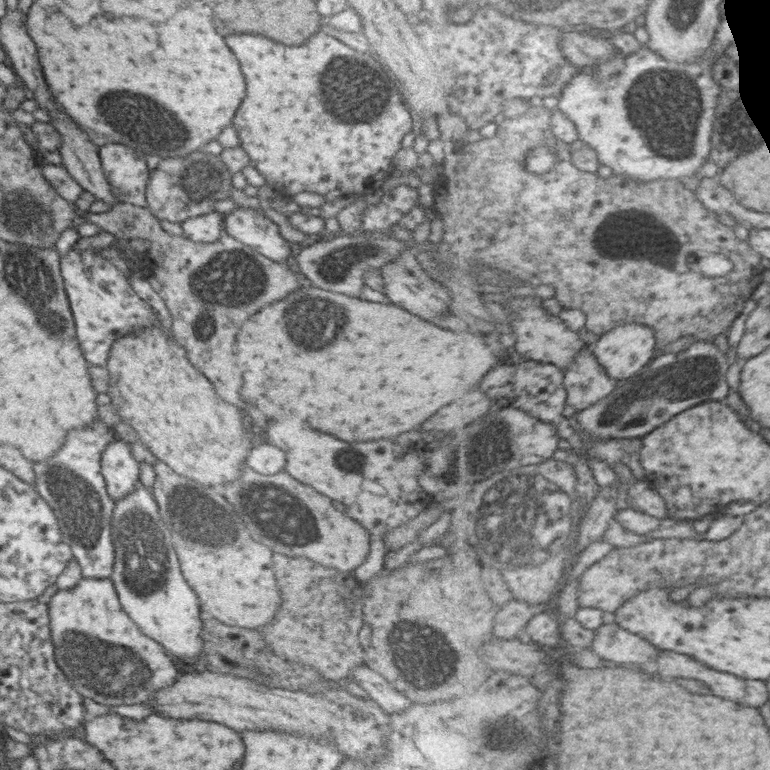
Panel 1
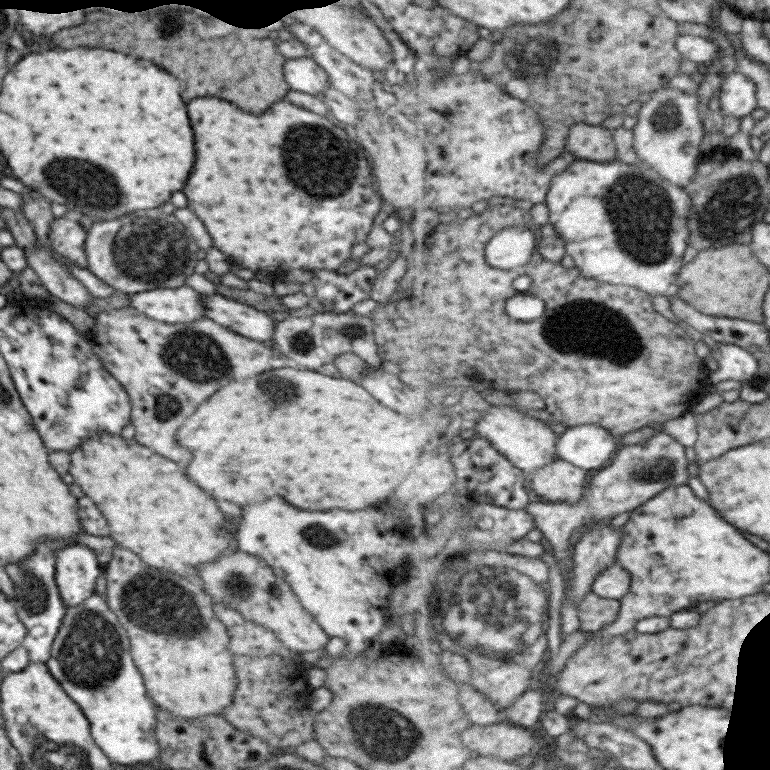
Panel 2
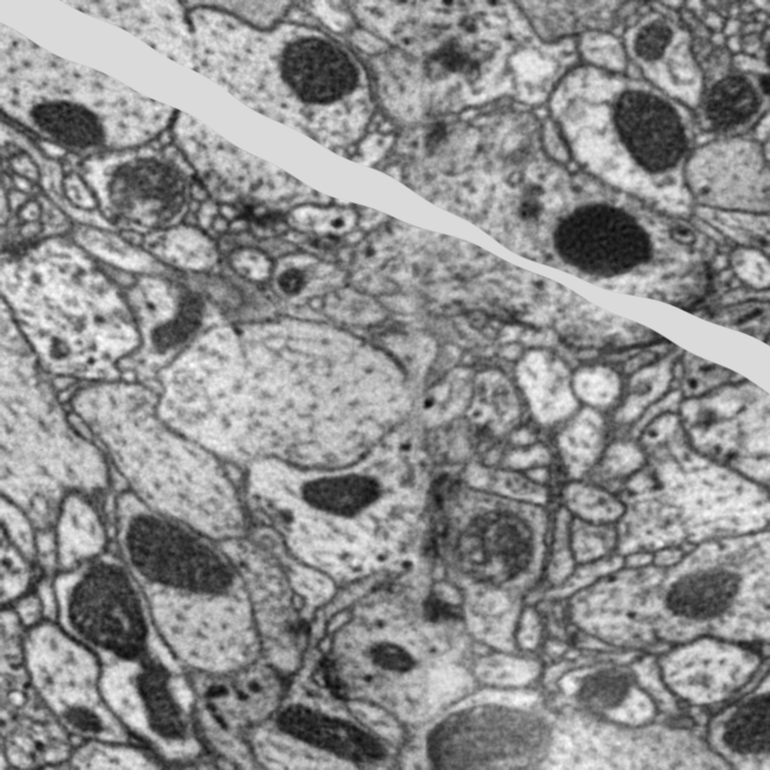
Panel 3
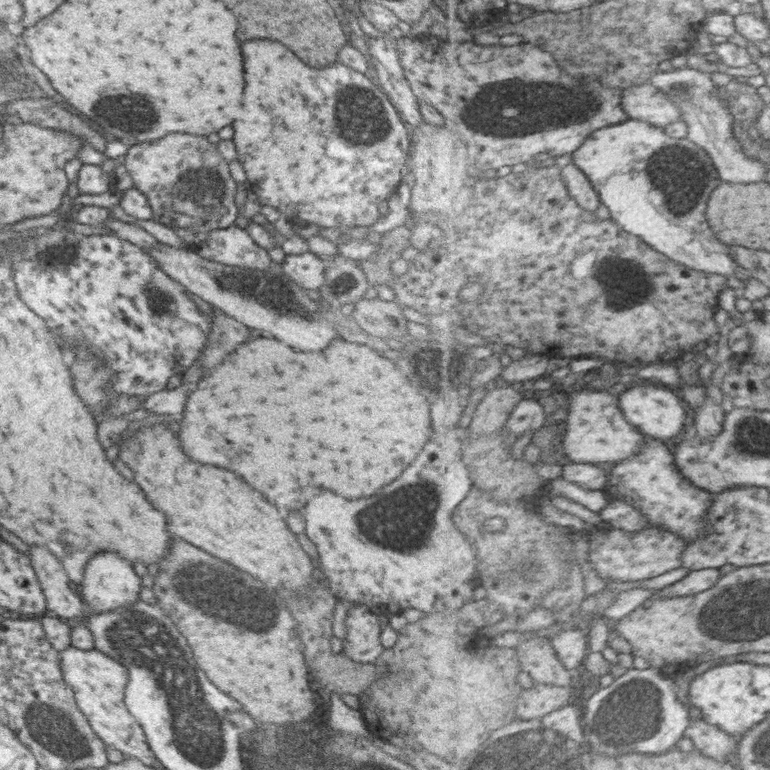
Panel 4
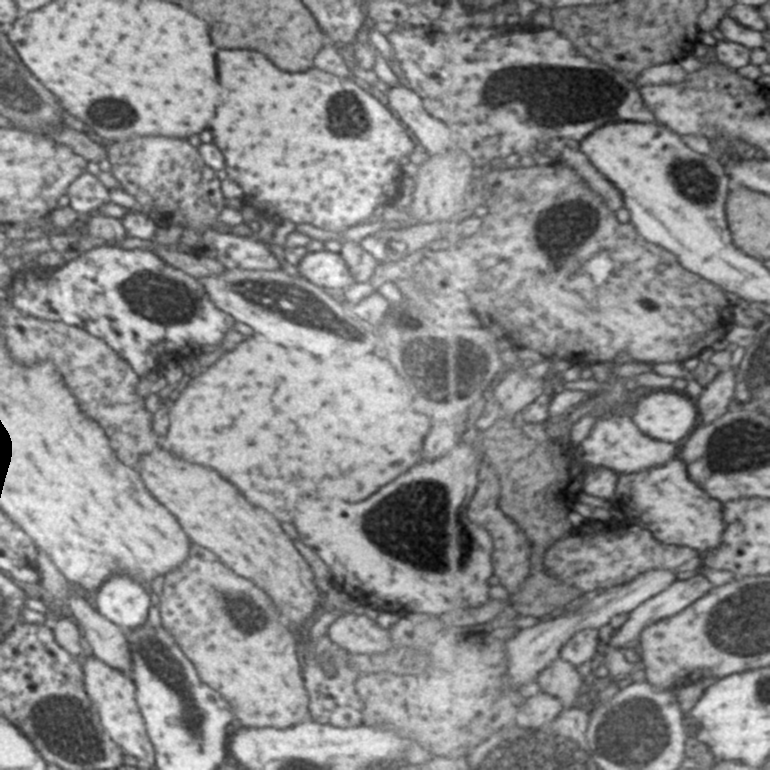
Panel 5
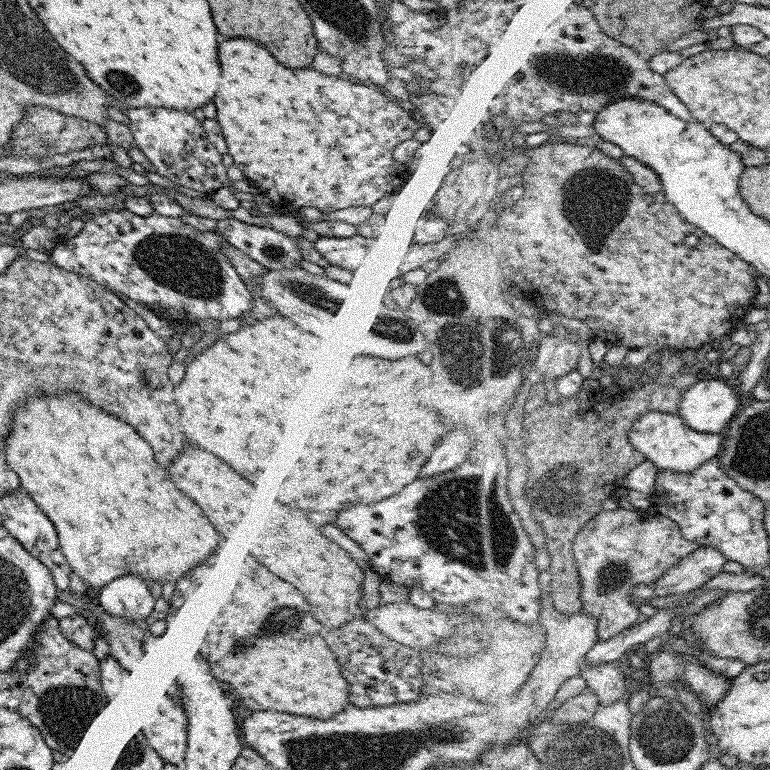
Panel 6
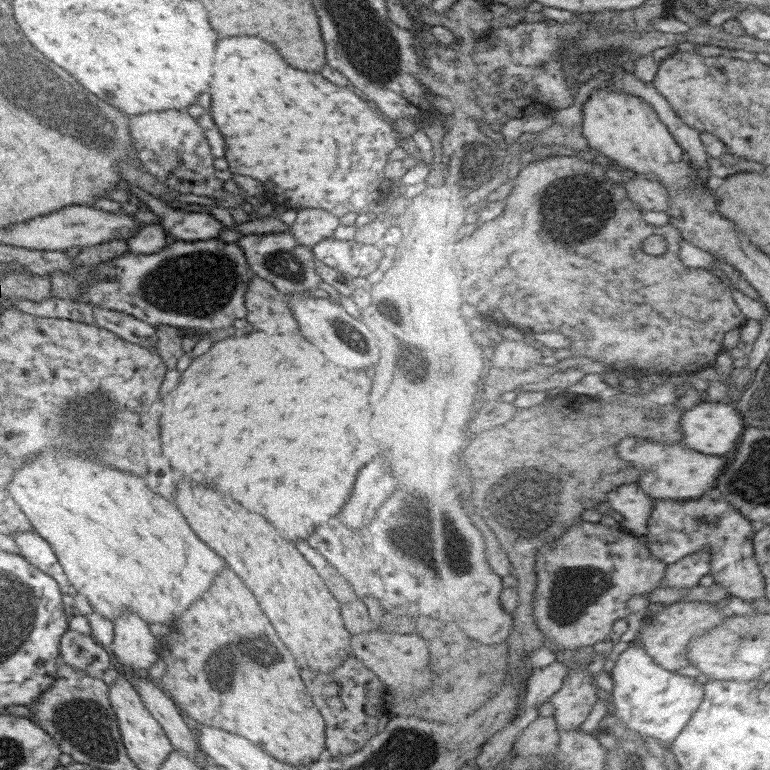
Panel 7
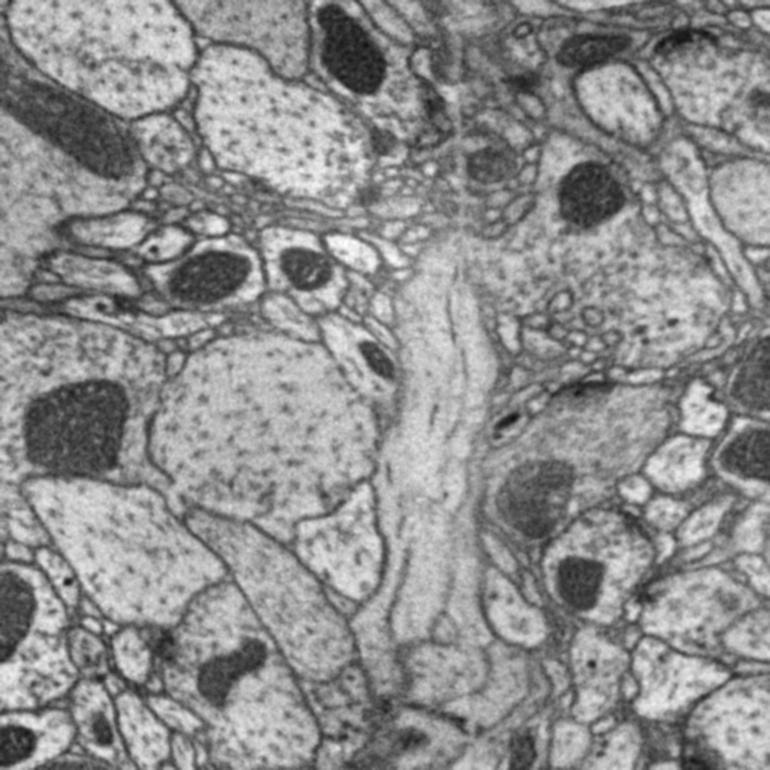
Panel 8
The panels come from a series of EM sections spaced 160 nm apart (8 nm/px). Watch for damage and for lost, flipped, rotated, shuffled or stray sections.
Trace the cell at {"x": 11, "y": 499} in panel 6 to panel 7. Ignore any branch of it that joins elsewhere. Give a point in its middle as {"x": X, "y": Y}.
{"x": 31, "y": 547}

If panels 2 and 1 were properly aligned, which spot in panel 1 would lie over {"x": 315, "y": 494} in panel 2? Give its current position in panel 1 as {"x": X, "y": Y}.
{"x": 357, "y": 427}

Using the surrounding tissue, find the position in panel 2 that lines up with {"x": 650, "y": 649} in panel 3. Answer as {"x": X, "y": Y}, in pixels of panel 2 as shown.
{"x": 652, "y": 722}

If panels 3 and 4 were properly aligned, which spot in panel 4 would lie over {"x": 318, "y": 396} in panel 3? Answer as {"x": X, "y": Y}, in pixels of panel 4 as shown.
{"x": 358, "y": 412}

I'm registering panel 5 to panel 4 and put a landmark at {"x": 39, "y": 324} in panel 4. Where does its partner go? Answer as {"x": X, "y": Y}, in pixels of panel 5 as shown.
{"x": 37, "y": 331}

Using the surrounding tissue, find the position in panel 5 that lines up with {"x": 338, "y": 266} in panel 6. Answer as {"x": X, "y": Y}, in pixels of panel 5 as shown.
{"x": 325, "y": 282}

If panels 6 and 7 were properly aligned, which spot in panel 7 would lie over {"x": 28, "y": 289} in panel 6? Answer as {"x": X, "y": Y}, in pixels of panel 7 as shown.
{"x": 24, "y": 339}

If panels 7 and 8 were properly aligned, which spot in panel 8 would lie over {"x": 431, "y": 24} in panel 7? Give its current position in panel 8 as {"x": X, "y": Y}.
{"x": 420, "y": 21}

